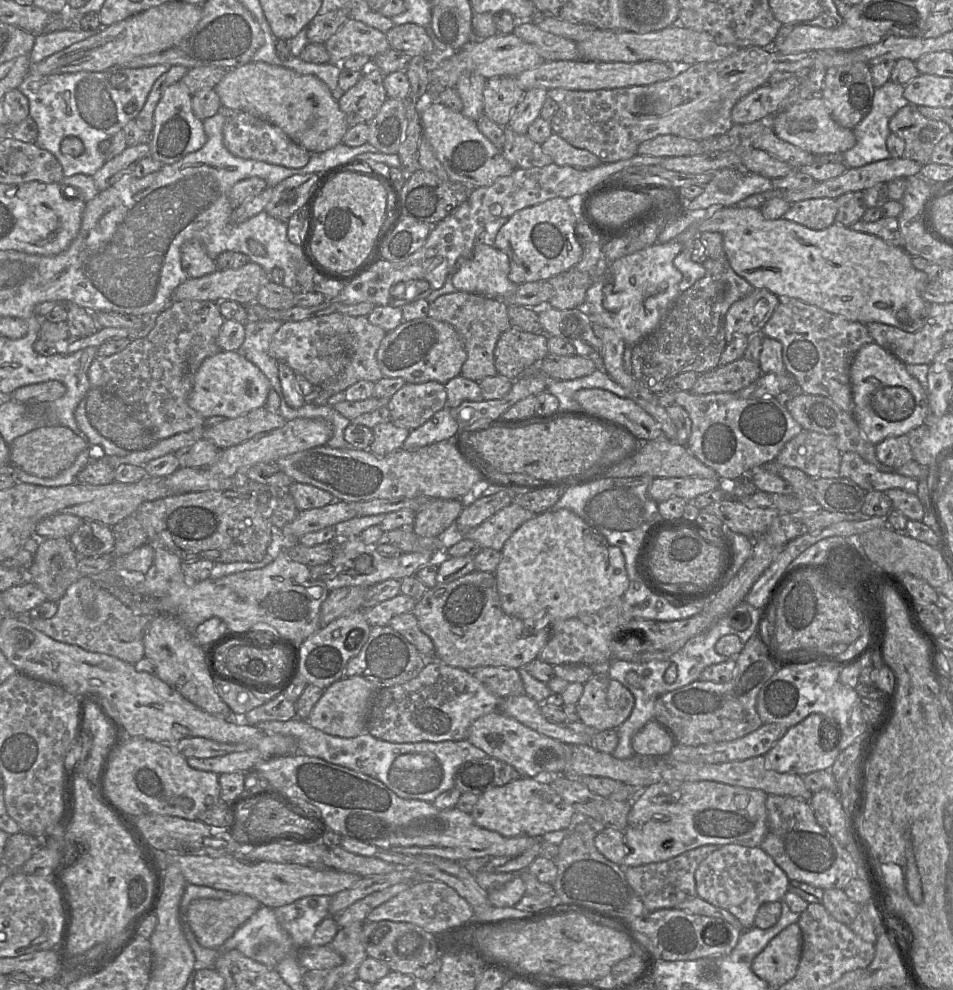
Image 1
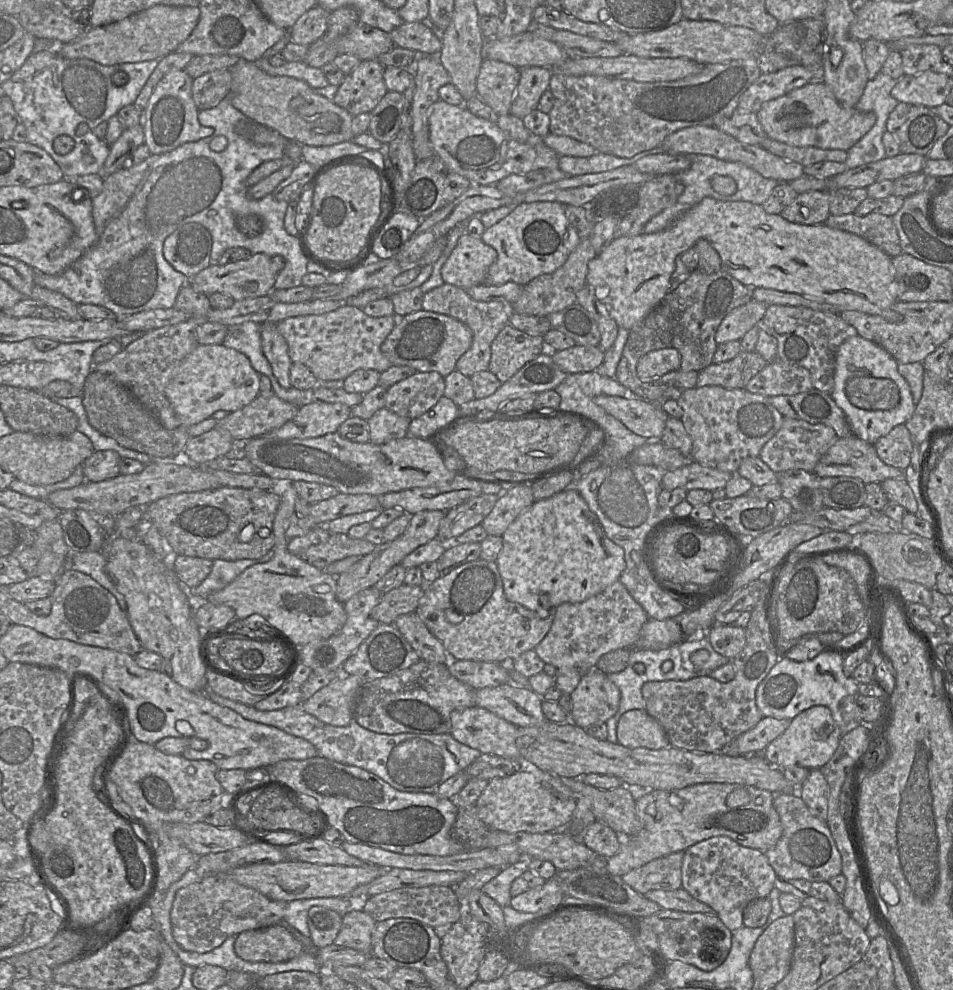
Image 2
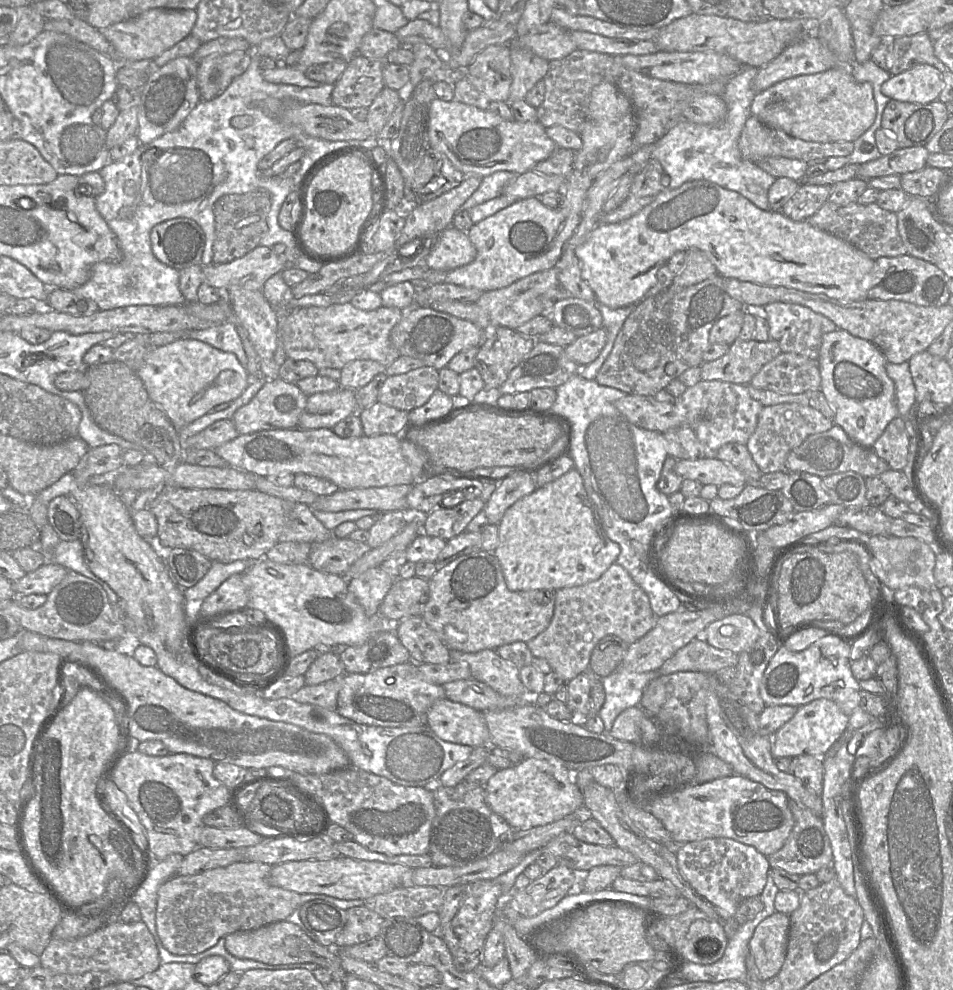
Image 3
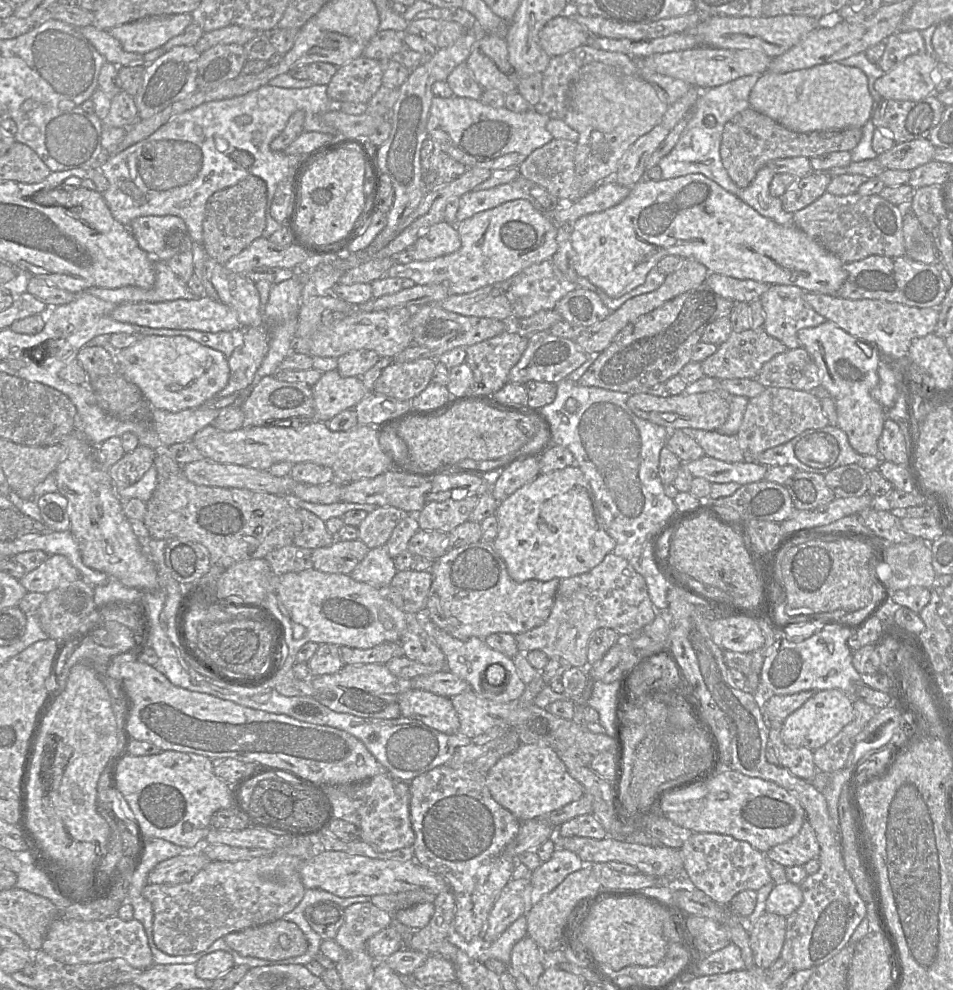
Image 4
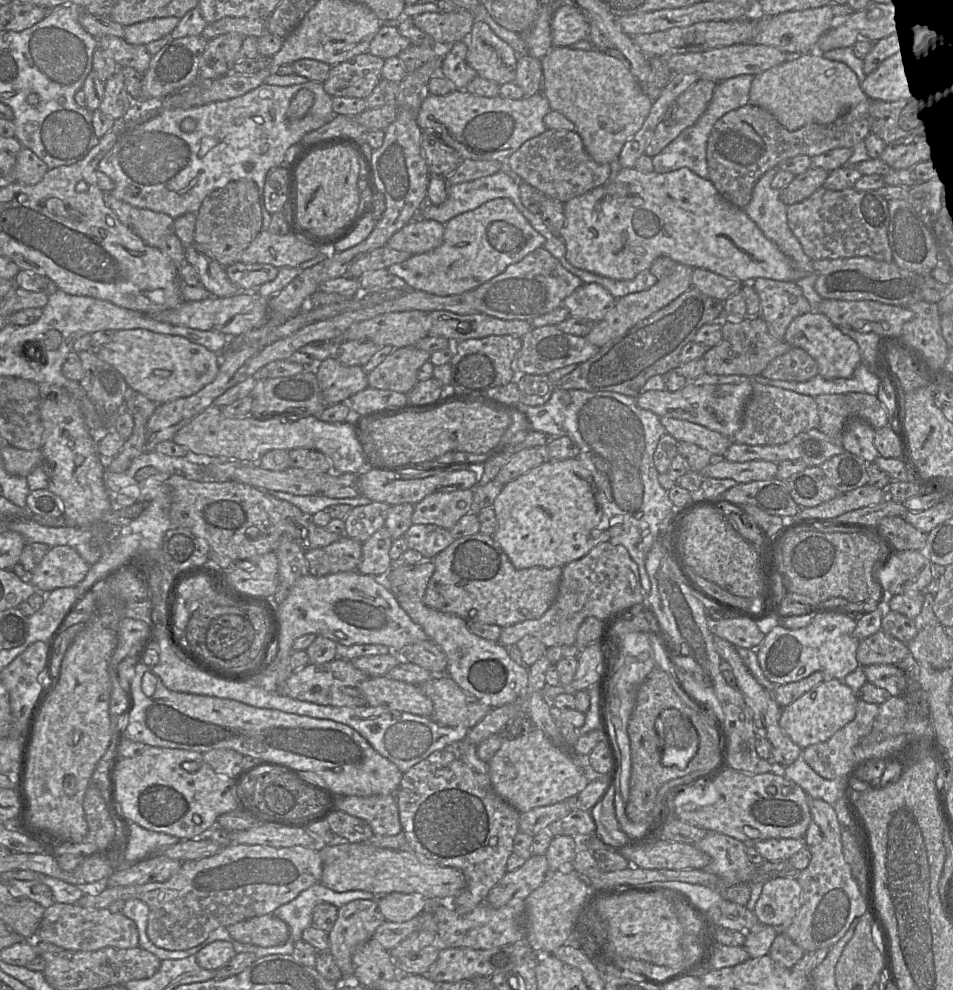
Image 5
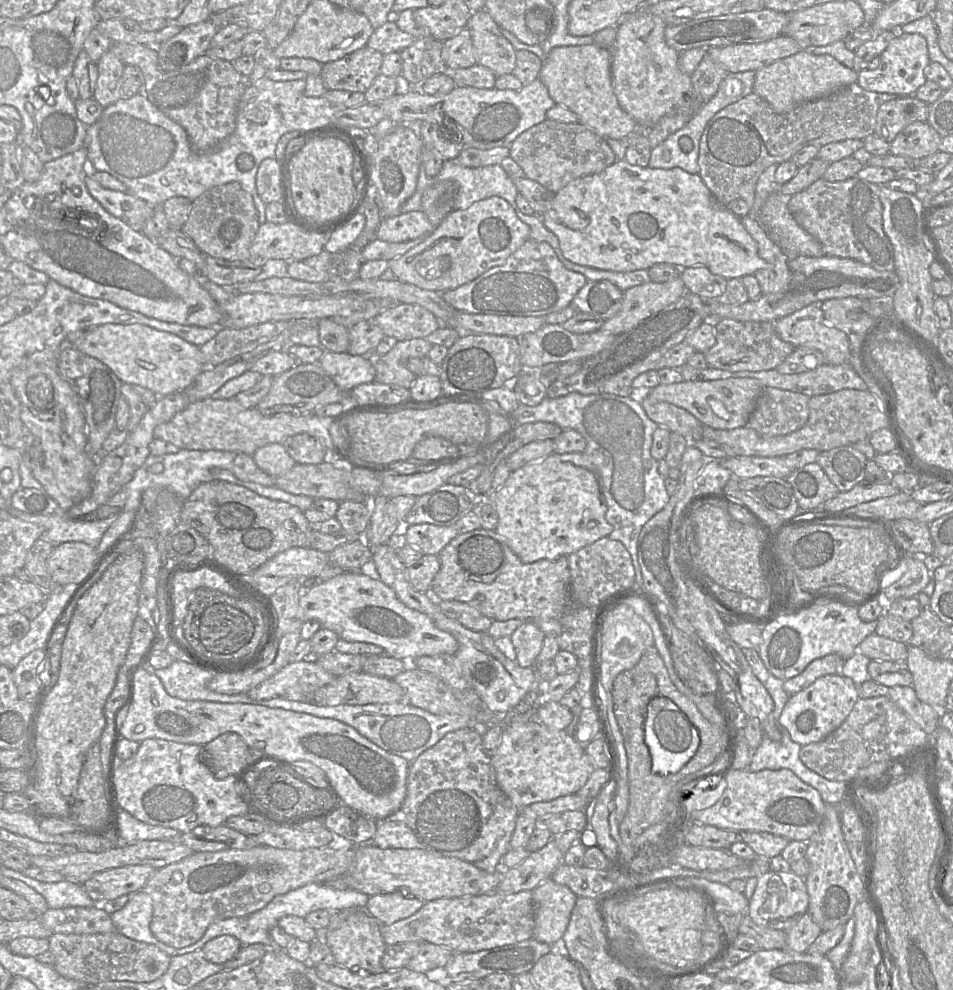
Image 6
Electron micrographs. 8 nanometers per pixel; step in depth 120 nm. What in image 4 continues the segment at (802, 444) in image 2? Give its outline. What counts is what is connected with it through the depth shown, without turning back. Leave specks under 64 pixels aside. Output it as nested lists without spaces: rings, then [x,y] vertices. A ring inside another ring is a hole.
[[[767,387],[761,394],[749,399],[736,436],[745,461],[756,462],[757,457],[765,450],[790,441],[805,430],[828,425],[820,399],[811,392]]]

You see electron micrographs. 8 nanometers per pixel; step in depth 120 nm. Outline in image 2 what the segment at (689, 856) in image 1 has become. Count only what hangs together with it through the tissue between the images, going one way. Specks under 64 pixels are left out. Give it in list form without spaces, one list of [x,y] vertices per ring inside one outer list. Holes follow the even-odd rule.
[[[684,851],[654,859],[622,876],[639,894],[651,890],[677,890],[682,887],[681,868]]]

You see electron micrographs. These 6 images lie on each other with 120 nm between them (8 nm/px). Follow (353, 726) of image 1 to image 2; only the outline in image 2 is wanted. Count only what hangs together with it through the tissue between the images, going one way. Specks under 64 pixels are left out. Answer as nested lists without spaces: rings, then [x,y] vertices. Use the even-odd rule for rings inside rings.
[[[342,666],[337,678],[302,701],[302,708],[322,722],[333,726],[347,726],[353,719],[354,707],[363,680],[350,675]]]

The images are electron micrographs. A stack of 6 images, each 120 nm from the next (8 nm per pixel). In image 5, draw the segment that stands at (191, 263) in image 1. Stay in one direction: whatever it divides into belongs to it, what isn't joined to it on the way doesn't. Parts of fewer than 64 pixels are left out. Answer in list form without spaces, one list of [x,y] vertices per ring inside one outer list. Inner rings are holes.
[[[105,192],[104,201],[123,224],[150,246],[159,248],[163,238],[174,233],[174,218],[168,214],[132,206],[110,192]]]

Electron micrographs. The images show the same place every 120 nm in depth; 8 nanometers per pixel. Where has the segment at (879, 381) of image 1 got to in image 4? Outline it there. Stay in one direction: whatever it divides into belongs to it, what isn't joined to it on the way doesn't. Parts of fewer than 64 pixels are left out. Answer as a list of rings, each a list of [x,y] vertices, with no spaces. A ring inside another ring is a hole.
[[[829,320],[816,327],[803,328],[797,335],[801,346],[811,355],[819,369],[821,385],[836,403],[837,426],[846,433],[850,445],[860,454],[874,455],[881,462],[885,461],[878,451],[878,439],[884,421],[888,418],[887,410],[871,396],[871,390],[879,382],[879,349],[847,333]]]

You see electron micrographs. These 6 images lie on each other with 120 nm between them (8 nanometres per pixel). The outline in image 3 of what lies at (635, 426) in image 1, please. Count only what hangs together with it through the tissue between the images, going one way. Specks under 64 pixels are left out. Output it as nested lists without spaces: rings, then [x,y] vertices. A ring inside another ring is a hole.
[[[626,395],[614,402],[617,410],[635,426],[661,433],[686,425],[686,410],[659,402],[653,396]]]

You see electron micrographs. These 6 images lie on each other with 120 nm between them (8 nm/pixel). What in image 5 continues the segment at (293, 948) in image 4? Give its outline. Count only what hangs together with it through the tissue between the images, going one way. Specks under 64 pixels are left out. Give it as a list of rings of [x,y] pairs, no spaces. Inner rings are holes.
[[[273,914],[256,916],[229,925],[227,930],[234,940],[260,947],[282,945],[289,937],[288,925]]]

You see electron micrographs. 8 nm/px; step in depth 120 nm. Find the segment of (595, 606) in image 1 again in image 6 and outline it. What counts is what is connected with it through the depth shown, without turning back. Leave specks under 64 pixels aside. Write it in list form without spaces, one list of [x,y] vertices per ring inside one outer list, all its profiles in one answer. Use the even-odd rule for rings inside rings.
[[[552,453],[511,472],[505,483],[491,496],[498,514],[495,531],[505,538],[507,545],[524,563],[556,560],[568,556],[597,540],[608,537],[613,526],[607,522],[601,479],[596,466],[583,453]]]

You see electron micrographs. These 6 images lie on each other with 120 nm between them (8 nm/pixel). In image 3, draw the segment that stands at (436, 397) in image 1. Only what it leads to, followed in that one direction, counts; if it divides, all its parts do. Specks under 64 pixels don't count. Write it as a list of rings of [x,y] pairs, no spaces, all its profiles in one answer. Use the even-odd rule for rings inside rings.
[[[425,365],[409,372],[387,376],[378,401],[407,412],[424,405],[438,389],[439,371]]]

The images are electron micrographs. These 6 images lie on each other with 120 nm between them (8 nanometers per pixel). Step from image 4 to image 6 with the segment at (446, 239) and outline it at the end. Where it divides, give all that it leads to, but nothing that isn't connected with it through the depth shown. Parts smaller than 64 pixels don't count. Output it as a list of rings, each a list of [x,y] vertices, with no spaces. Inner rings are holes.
[[[409,211],[383,218],[377,228],[376,238],[386,242],[405,242],[429,235],[433,230],[422,211]]]

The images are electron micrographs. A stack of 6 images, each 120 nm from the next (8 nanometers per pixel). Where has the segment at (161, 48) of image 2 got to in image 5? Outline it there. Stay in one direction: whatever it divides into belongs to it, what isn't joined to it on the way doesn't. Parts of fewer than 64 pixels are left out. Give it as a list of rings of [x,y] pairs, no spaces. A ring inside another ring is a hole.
[[[175,16],[152,18],[124,26],[124,39],[129,44],[146,45],[171,33],[179,23]]]

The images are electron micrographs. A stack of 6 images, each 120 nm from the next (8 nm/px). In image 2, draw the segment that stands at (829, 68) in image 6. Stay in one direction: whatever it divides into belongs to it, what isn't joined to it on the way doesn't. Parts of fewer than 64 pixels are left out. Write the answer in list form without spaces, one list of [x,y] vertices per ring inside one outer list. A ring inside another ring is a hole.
[[[820,79],[765,102],[757,116],[767,136],[773,140],[797,147],[845,151],[855,145],[876,122],[875,113],[842,105]]]

